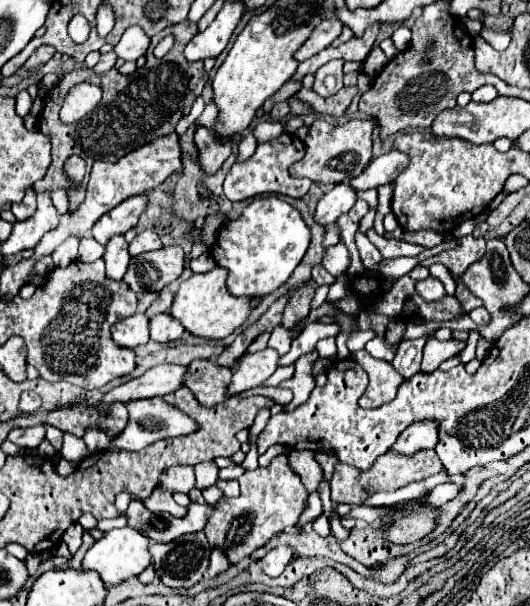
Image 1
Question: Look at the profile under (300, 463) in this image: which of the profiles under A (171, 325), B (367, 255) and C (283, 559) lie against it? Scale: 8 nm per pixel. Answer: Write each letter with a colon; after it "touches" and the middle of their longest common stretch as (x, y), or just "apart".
A: apart
B: apart
C: apart

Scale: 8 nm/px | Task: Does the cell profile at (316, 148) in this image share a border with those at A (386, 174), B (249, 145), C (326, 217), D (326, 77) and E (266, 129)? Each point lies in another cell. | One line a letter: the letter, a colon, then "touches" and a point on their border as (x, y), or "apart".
A: touches (361, 171)
B: apart
C: touches (339, 183)
D: apart
E: apart

